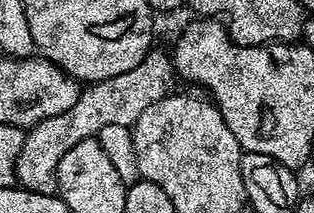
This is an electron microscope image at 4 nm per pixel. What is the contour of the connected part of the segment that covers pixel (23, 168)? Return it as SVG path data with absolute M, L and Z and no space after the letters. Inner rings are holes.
M149 50L142 62L134 66L134 70L126 70L126 74L118 74L114 78L106 78L92 82L83 89L81 98L66 114L46 118L35 124L27 133L20 151L20 160L16 163L16 179L19 187L28 188L31 192L48 192L50 173L58 166L62 154L78 142L99 137L102 126L126 126L131 128L142 118L149 106L154 106L163 96L173 91L174 65L169 53Z

